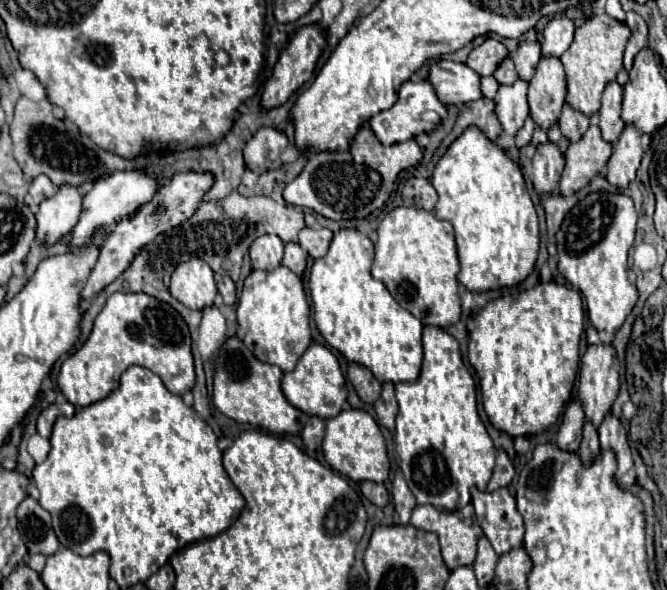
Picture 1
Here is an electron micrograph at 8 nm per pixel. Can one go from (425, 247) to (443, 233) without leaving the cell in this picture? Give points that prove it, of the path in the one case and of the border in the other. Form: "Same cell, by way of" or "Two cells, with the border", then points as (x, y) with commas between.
Same cell, by way of (430, 234)

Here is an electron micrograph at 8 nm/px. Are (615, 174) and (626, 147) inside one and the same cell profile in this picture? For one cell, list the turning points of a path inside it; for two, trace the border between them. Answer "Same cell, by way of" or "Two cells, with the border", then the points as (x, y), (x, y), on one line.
Same cell, by way of (615, 160)

